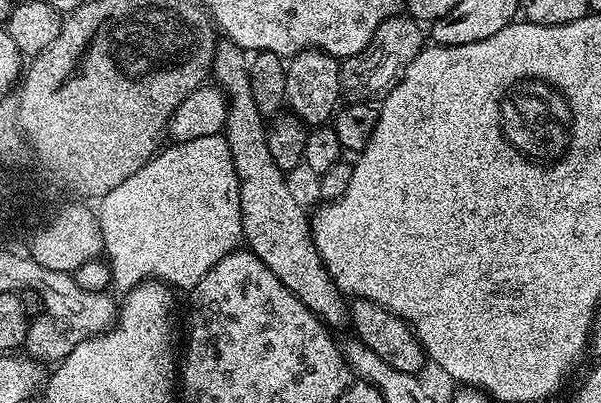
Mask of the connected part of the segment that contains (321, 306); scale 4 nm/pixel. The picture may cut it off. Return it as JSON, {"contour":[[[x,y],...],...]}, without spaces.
{"contour":[[[223,40],[215,52],[211,76],[226,96],[226,123],[222,134],[232,153],[233,167],[240,183],[240,209],[243,240],[254,255],[264,261],[281,283],[330,329],[348,317],[346,297],[332,281],[316,249],[309,217],[288,185],[286,173],[279,169],[268,150],[264,116],[252,100],[246,53],[230,40]]]}

